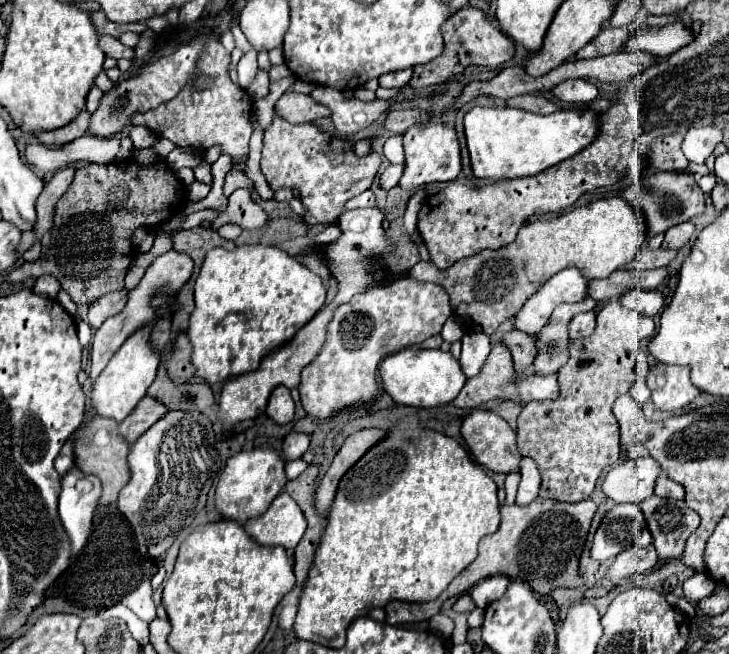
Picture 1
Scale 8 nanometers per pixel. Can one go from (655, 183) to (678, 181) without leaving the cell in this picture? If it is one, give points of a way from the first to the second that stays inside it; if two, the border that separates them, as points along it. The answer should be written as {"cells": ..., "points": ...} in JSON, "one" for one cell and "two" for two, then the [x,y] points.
{"cells":"one","points":[[666,185]]}

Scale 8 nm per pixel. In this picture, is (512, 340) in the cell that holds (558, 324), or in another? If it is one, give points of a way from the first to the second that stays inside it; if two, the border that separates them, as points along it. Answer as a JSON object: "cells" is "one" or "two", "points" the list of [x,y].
{"cells":"two","points":[[531,370],[533,367],[534,358],[536,357],[537,353],[537,345],[535,345],[535,335]]}

